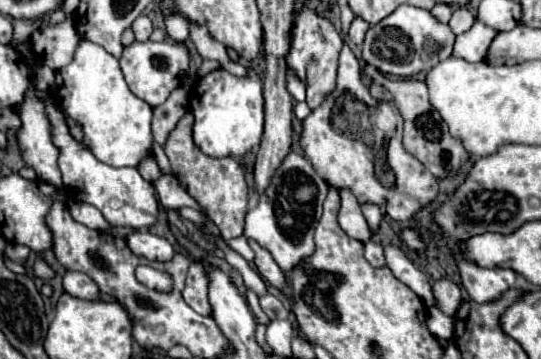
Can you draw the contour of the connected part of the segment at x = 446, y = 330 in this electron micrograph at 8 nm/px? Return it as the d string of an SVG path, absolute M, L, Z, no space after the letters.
M435 306L427 310L427 326L429 326L429 332L437 338L443 338L443 340L453 338L453 318L443 314Z

